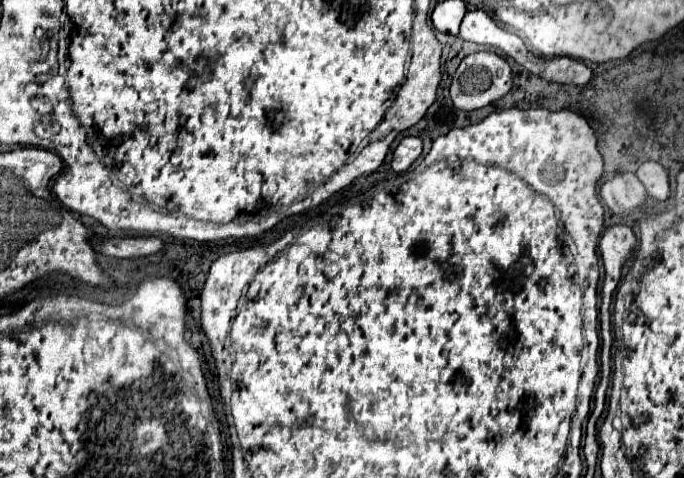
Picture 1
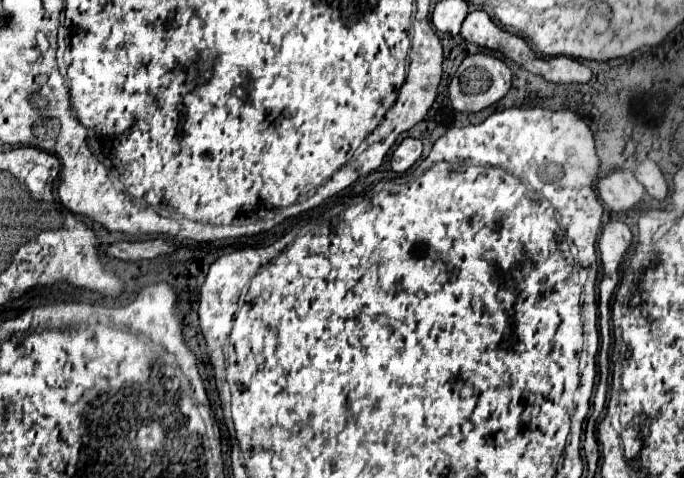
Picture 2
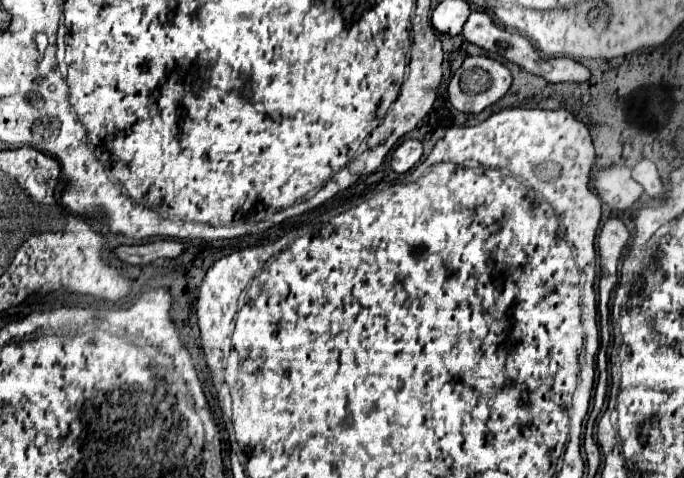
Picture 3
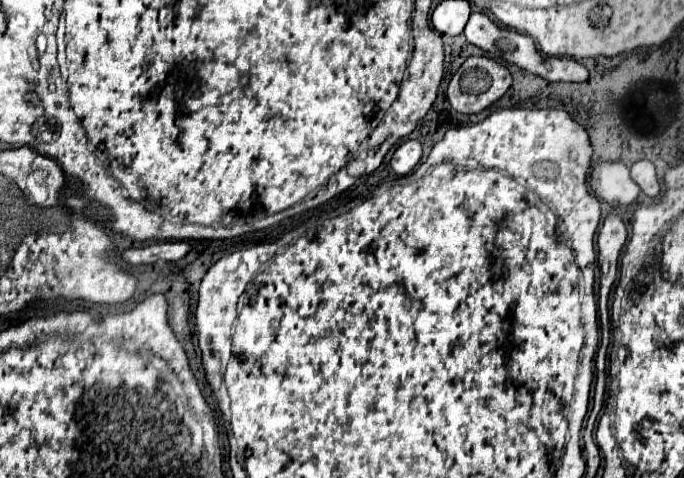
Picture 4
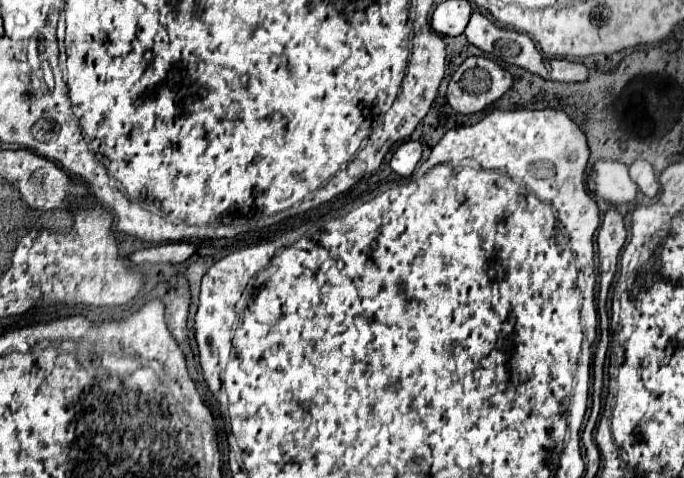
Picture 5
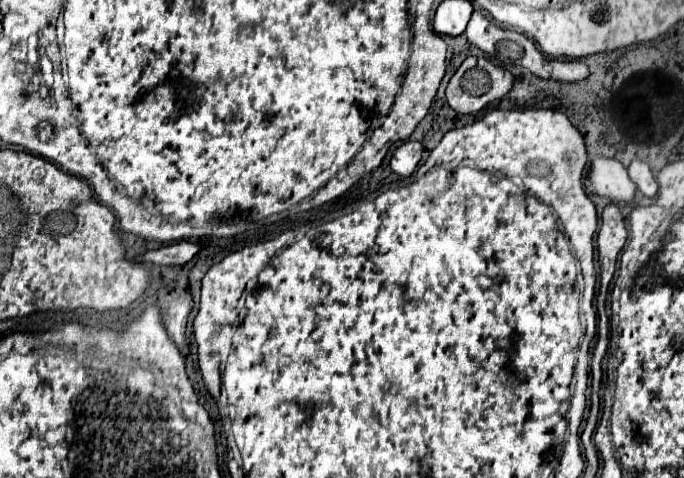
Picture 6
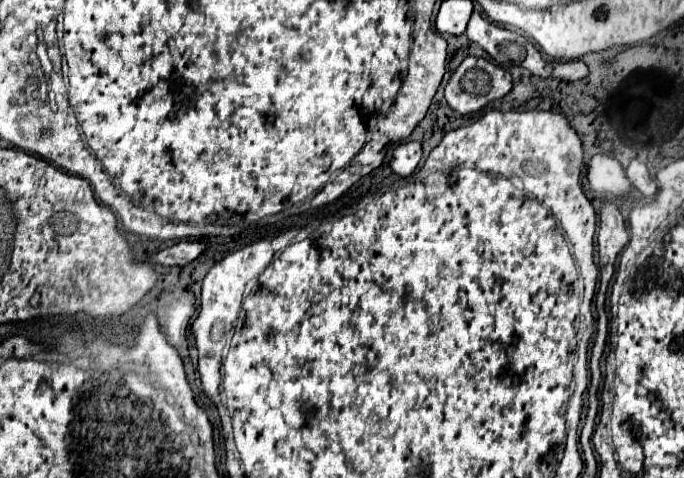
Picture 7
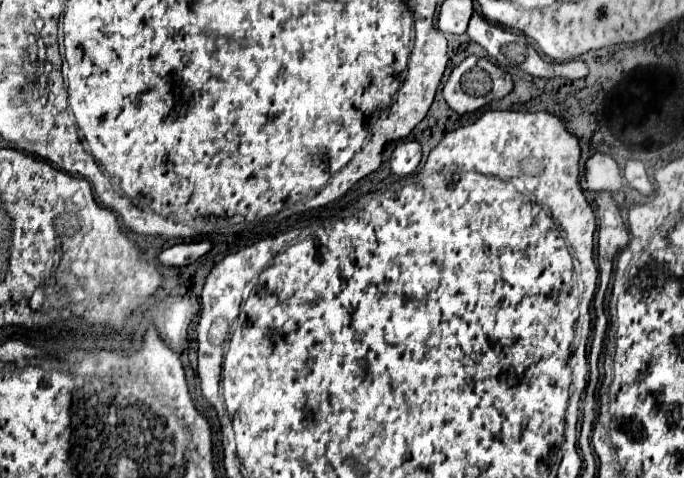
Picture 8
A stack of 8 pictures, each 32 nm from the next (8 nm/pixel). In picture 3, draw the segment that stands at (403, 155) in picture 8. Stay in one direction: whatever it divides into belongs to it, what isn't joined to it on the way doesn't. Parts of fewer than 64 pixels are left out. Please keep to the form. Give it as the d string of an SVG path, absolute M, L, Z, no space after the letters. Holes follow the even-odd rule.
M404 140L392 154L392 170L398 174L408 172L422 156L422 144L418 140Z

